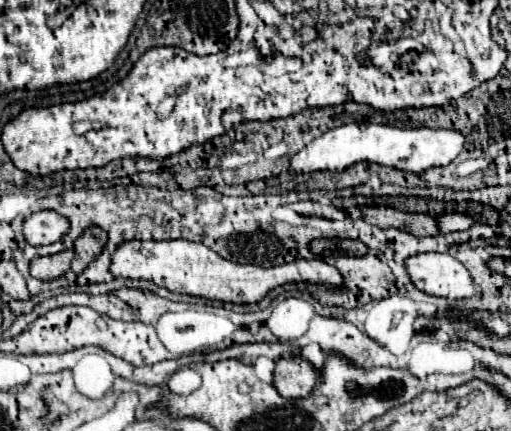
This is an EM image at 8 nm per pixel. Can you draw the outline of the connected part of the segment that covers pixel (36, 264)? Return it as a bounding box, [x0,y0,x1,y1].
[31,250,73,280]

